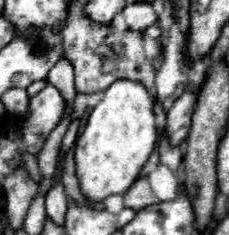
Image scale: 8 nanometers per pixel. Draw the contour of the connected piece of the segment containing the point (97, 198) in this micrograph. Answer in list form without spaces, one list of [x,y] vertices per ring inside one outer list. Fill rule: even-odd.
[[[117,80],[91,110],[83,134],[75,142],[75,176],[89,202],[103,202],[111,194],[125,194],[137,180],[157,142],[153,102],[149,92],[131,80]]]

